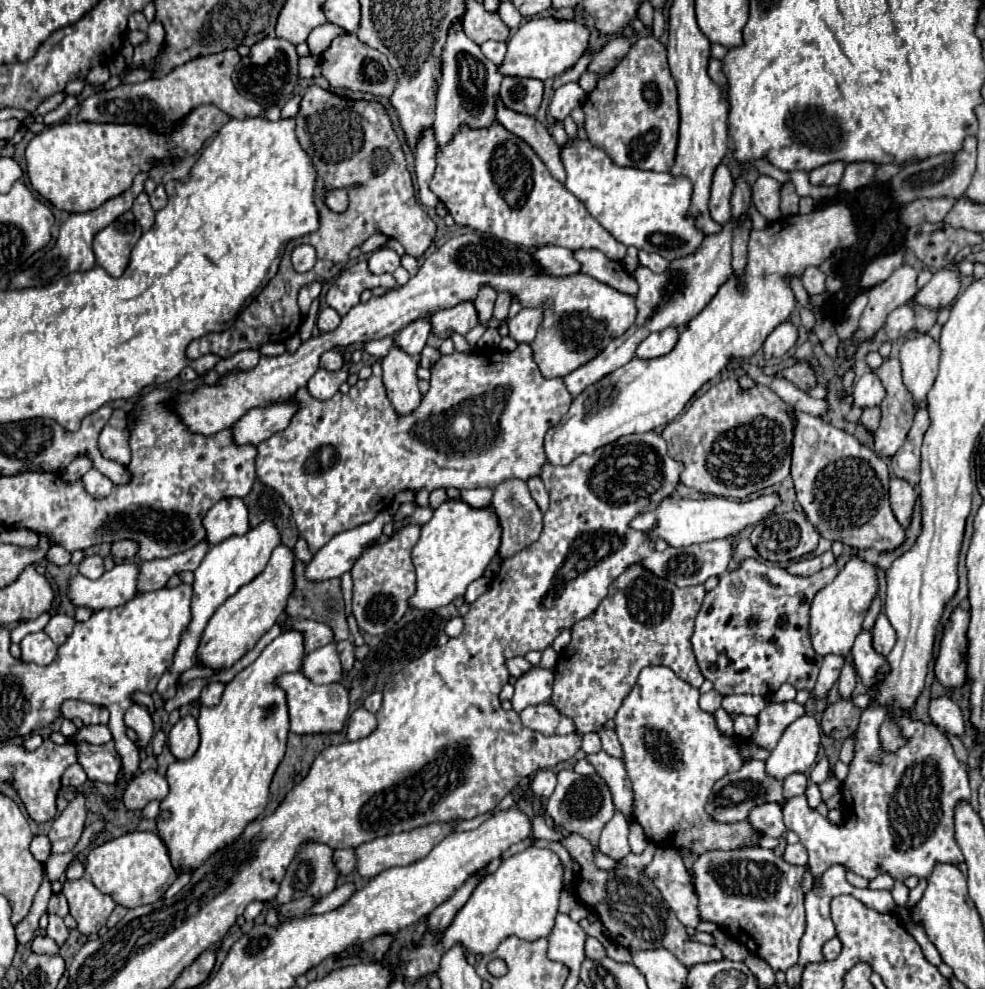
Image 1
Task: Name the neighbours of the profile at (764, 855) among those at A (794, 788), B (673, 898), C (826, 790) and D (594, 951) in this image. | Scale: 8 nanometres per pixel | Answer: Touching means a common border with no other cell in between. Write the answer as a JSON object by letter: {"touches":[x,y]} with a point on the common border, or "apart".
{"A":"apart","B":{"touches":[694,893]},"C":"apart","D":"apart"}

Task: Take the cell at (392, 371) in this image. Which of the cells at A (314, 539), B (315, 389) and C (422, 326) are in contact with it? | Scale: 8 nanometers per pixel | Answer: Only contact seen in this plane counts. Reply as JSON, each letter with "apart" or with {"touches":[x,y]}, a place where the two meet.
{"A":{"touches":[390,400]},"B":"apart","C":{"touches":[404,351]}}

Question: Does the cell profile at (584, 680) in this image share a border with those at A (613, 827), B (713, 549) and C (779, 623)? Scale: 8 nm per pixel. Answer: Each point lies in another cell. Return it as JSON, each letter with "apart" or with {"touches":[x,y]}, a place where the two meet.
{"A":"apart","B":{"touches":[667,579]},"C":{"touches":[692,636]}}

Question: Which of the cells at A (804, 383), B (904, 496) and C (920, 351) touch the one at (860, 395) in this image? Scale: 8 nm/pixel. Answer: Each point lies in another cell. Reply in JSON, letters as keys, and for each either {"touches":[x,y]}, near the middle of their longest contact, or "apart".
{"A":"apart","B":"apart","C":"apart"}

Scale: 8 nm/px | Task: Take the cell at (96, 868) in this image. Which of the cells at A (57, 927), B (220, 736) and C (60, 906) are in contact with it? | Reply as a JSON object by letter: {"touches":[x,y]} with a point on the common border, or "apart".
{"A":"apart","B":{"touches":[168,853]},"C":"apart"}

